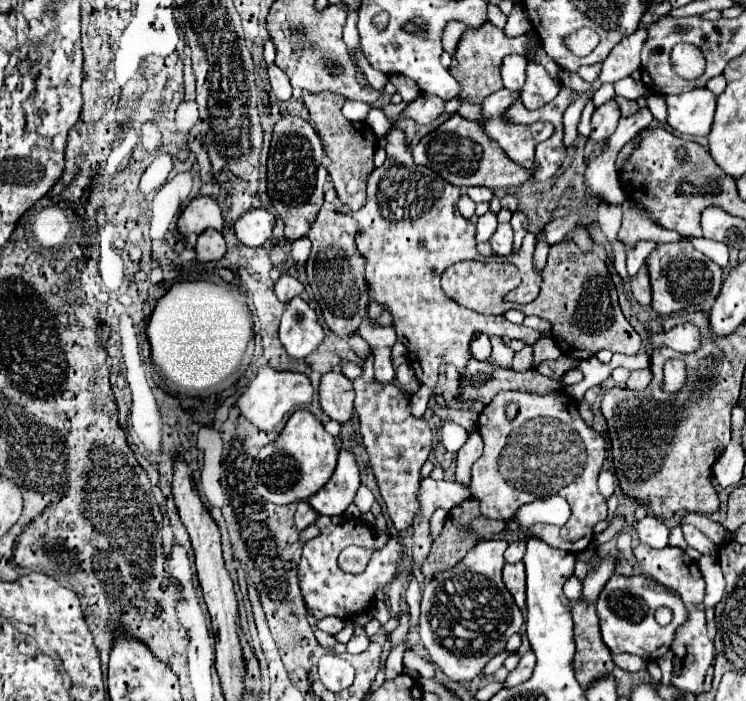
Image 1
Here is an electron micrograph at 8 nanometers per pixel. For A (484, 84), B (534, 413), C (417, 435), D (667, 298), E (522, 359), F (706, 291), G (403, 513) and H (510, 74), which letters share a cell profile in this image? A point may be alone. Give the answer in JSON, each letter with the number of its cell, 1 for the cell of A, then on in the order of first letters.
{"A":1,"B":2,"C":3,"D":4,"E":5,"F":4,"G":3,"H":6}

